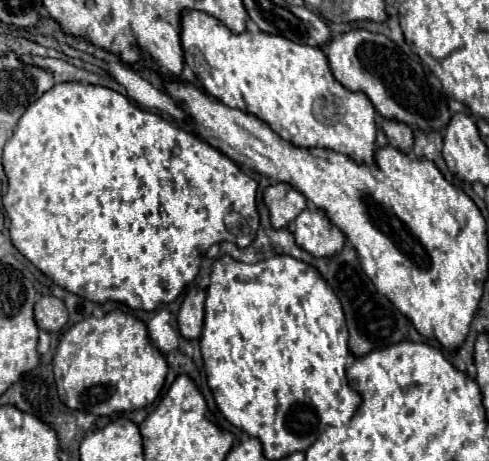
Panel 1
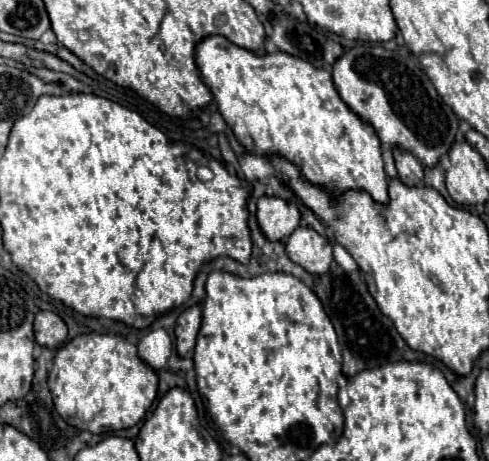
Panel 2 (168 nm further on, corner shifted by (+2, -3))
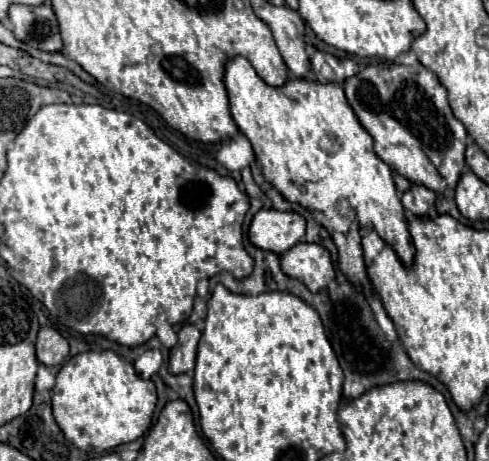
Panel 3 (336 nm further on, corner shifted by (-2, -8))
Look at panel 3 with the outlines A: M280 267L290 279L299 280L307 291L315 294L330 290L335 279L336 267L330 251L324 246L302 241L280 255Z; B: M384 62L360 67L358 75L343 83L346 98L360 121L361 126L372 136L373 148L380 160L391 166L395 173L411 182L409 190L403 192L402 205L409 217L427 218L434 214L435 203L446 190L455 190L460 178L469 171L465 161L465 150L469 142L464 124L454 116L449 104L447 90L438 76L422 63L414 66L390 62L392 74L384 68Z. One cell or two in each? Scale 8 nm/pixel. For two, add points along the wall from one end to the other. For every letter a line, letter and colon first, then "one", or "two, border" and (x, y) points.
A: one
B: two, border (411, 183), (417, 183), (431, 189), (438, 197)

